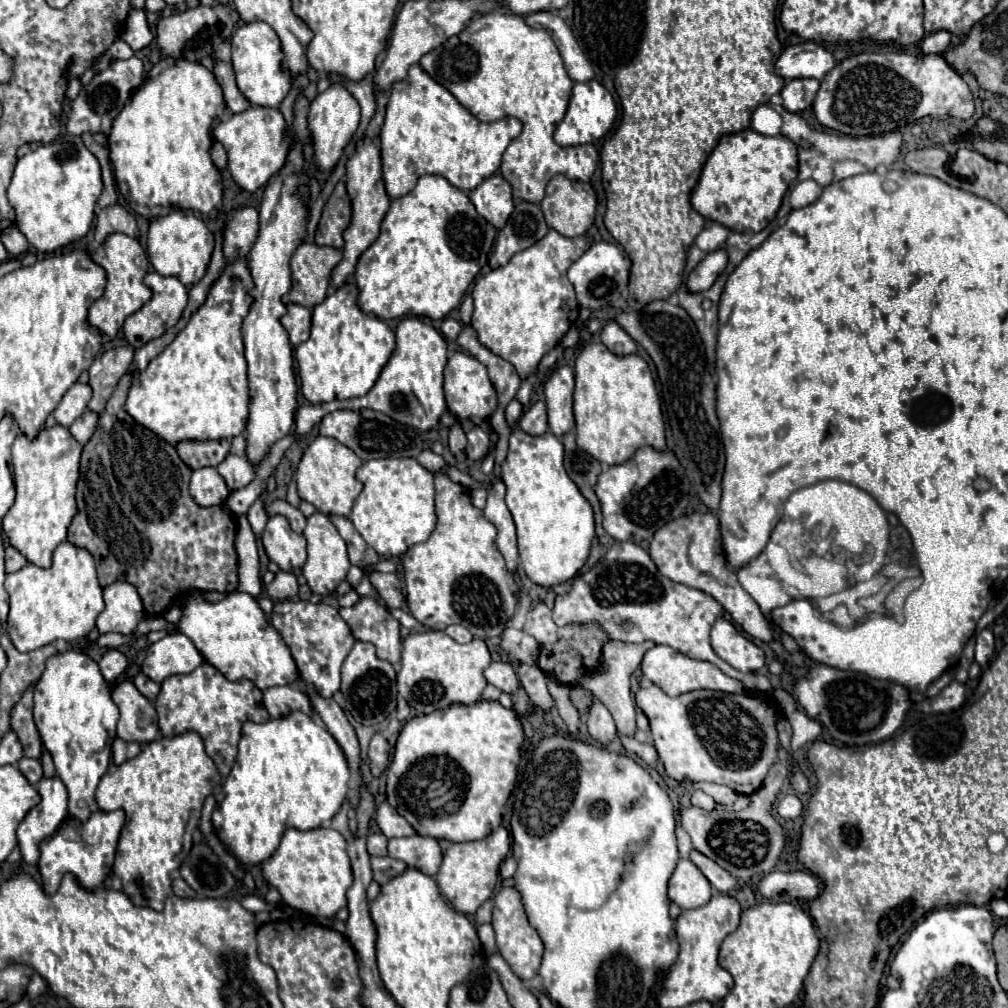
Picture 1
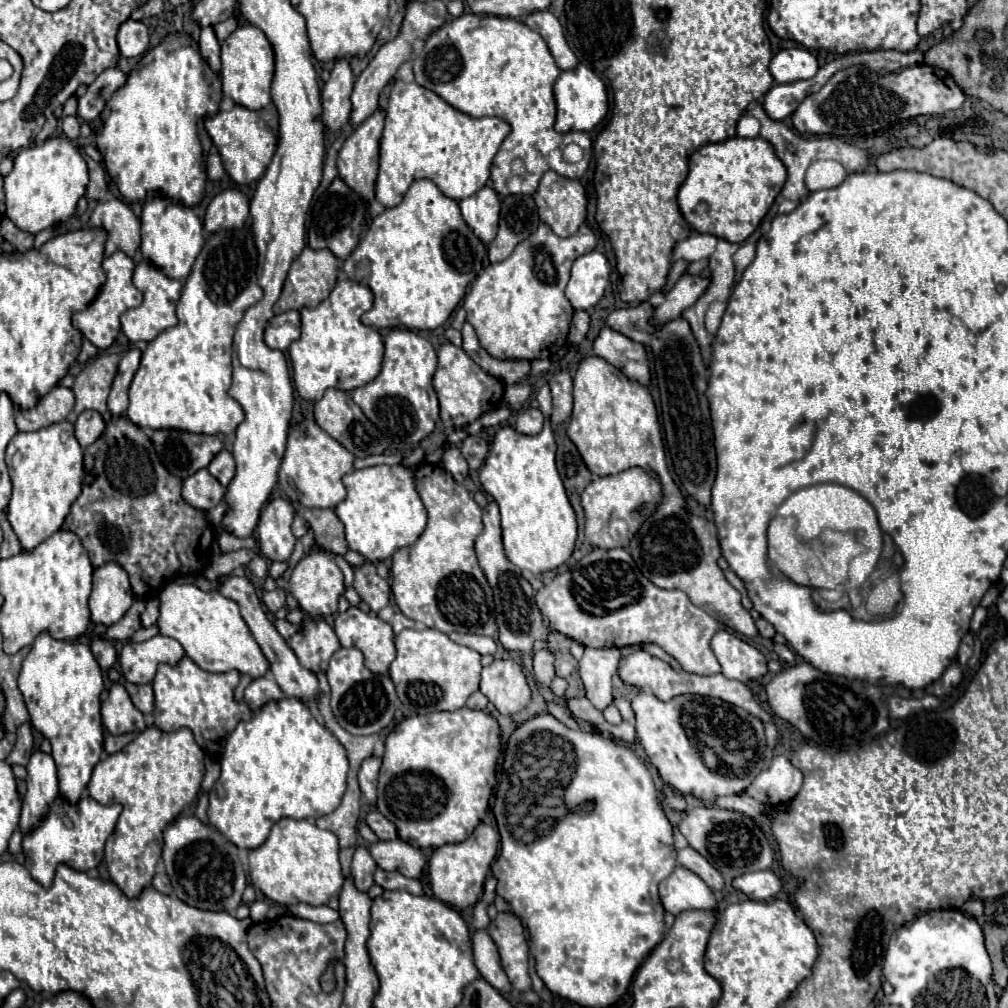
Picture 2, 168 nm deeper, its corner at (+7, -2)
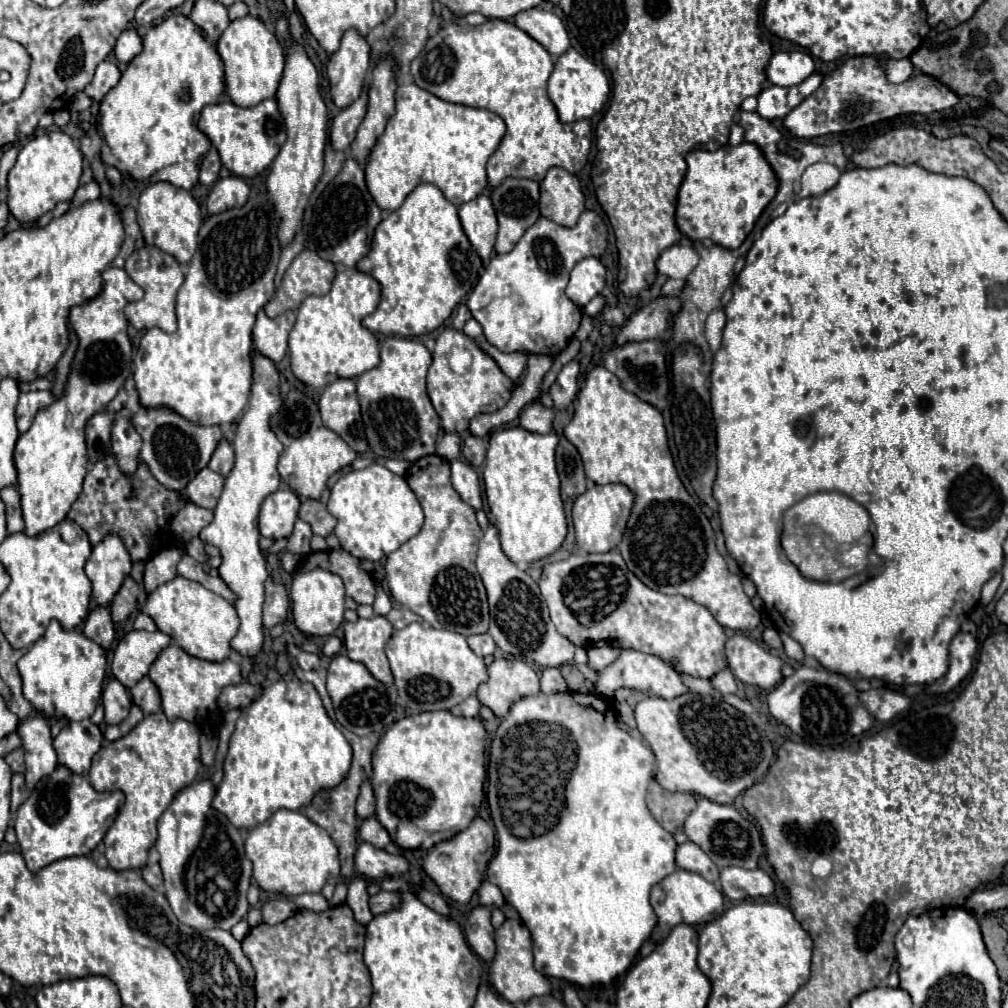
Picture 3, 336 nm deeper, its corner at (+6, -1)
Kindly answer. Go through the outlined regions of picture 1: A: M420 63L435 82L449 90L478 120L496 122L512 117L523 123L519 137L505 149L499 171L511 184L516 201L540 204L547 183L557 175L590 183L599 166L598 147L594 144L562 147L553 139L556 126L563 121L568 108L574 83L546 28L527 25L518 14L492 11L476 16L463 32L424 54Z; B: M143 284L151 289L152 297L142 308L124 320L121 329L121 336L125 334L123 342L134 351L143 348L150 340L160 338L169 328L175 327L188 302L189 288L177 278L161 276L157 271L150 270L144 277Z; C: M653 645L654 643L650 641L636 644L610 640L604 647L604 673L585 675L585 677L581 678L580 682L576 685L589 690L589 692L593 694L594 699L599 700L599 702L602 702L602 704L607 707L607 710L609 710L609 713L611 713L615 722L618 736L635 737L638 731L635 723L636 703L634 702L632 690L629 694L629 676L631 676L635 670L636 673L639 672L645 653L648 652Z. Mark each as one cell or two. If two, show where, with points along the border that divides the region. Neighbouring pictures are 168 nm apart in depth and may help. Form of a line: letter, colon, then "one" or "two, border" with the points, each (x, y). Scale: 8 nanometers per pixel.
A: one
B: one
C: one

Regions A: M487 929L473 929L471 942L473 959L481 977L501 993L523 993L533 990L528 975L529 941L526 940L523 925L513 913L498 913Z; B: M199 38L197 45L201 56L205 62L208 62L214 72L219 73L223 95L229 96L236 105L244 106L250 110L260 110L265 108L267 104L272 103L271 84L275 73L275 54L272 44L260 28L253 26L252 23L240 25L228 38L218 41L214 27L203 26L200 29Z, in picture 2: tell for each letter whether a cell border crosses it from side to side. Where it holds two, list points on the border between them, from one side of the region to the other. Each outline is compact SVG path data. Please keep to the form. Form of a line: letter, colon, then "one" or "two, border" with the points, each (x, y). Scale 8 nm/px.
A: two, border (487, 928), (491, 939), (495, 943), (503, 972), (509, 981), (512, 991)
B: two, border (221, 41), (220, 57), (219, 72)

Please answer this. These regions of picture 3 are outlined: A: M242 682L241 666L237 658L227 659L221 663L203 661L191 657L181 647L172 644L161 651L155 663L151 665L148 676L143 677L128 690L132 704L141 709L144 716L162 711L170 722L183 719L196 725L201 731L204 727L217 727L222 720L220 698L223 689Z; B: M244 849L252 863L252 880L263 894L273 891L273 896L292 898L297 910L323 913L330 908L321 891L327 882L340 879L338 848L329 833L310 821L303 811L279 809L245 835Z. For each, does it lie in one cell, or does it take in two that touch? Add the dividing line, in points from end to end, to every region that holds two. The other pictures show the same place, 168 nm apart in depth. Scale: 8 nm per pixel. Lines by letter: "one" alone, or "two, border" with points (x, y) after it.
A: two, border (148, 675), (158, 691), (160, 707), (162, 709)
B: two, border (320, 894), (318, 892), (305, 892), (297, 894), (292, 898)

